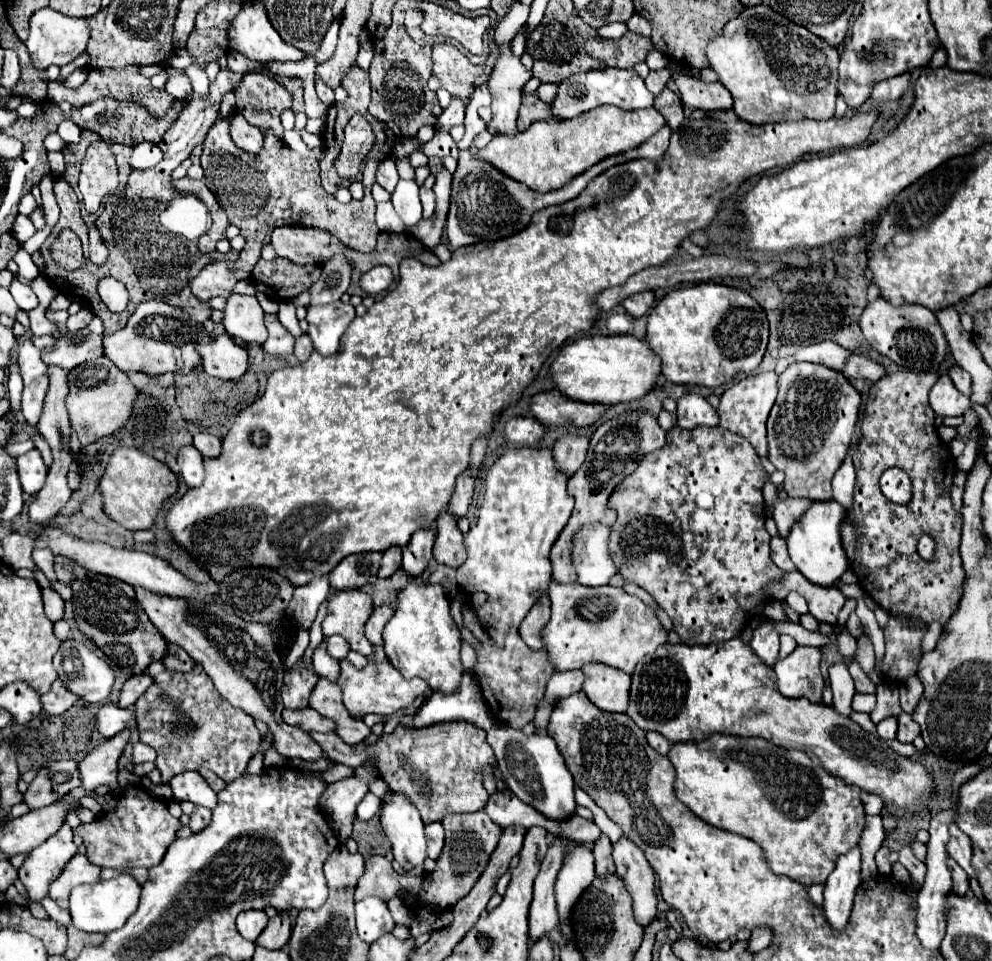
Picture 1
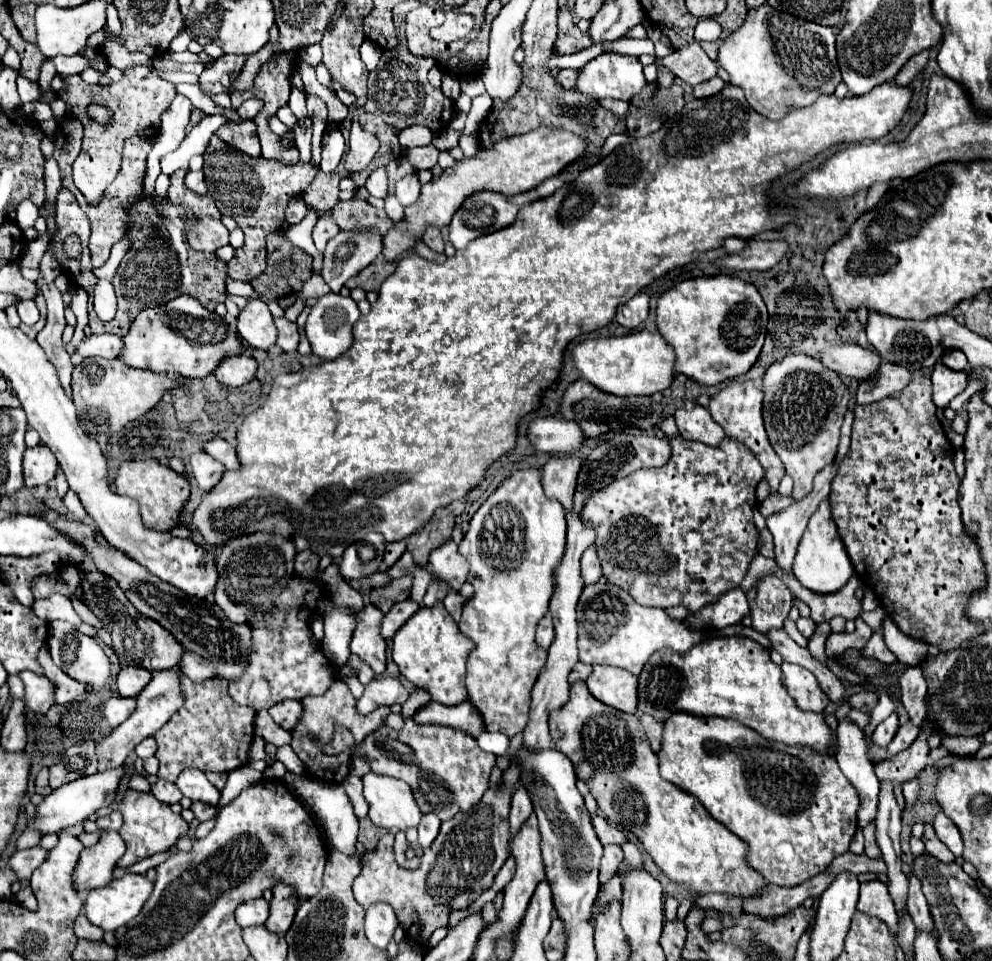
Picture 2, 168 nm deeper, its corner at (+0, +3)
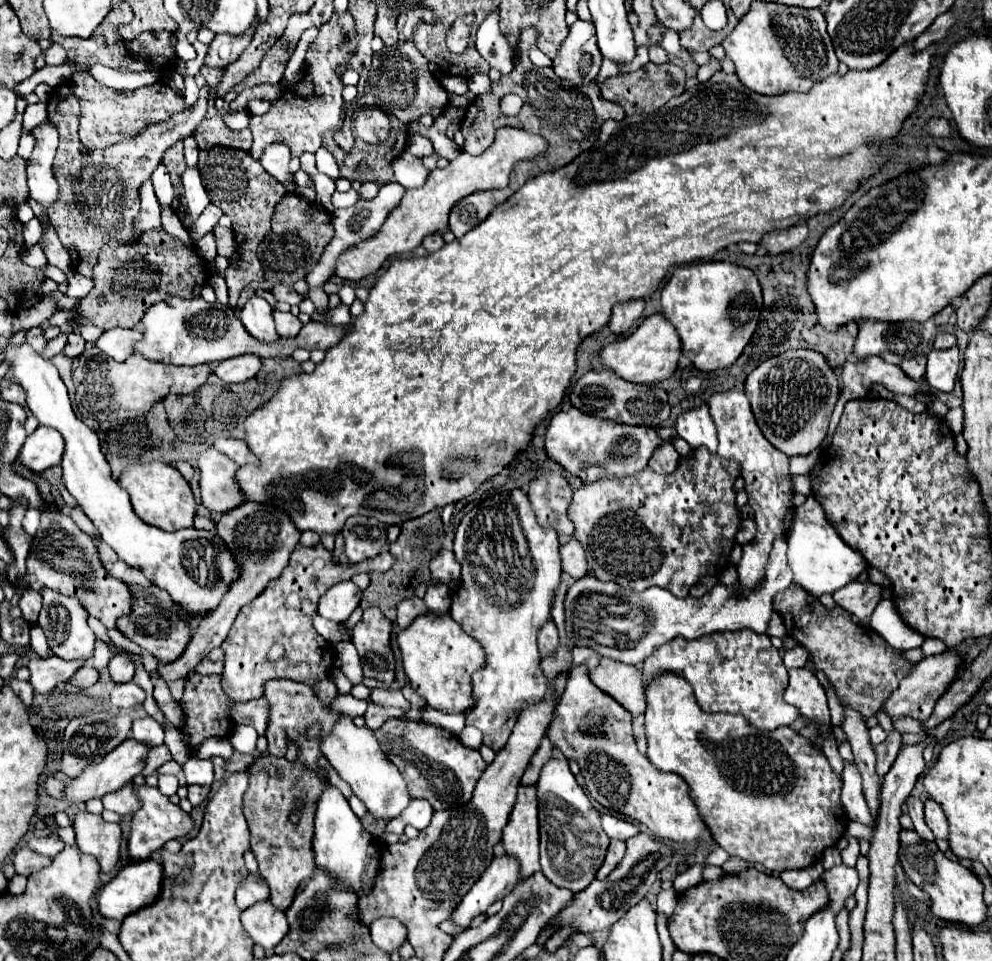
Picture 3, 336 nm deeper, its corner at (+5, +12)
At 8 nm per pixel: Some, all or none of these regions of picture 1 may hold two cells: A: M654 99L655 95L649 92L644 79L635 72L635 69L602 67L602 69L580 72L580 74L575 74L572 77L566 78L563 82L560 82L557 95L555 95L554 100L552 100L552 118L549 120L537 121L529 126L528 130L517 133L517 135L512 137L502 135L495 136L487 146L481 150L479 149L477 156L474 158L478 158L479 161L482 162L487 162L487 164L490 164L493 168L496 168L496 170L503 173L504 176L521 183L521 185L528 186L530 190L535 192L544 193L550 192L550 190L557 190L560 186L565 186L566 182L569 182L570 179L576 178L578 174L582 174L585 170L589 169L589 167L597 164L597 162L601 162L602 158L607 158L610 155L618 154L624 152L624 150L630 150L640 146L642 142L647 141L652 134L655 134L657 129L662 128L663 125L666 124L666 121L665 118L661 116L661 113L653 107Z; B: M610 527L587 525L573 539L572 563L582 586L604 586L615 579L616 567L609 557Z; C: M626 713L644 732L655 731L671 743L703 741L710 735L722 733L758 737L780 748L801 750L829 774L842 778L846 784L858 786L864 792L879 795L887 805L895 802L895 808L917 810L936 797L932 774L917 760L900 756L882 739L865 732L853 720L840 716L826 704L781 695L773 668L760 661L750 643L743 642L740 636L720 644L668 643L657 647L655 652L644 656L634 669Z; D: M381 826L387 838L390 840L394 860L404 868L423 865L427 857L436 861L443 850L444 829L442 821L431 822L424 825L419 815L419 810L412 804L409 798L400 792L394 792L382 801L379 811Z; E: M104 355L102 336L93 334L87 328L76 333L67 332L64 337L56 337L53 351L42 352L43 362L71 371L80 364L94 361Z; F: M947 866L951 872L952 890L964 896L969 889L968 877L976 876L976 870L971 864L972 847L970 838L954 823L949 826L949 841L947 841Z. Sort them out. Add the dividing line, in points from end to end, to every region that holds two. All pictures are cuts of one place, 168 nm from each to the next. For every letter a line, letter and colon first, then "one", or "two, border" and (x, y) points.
A: two, border (652, 107), (628, 109), (616, 105), (603, 104), (566, 119), (552, 117)
B: one
C: one
D: two, border (424, 825), (423, 833), (426, 840), (425, 851), (427, 856)
E: one
F: two, border (948, 856), (959, 866), (968, 876)

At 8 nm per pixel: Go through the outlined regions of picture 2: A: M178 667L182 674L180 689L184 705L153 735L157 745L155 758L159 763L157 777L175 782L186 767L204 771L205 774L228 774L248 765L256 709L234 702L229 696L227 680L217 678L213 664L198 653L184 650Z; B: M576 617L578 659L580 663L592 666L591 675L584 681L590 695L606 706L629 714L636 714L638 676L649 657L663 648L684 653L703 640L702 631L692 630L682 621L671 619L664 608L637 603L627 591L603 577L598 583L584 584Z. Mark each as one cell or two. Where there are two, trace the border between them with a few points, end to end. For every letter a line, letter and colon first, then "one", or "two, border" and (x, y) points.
A: two, border (182, 674), (196, 682), (215, 676)
B: two, border (592, 666), (595, 663), (609, 664), (628, 670), (637, 676)

